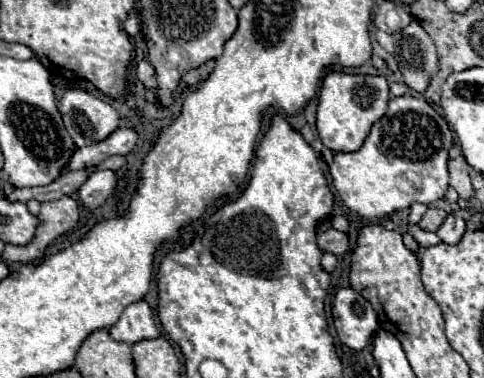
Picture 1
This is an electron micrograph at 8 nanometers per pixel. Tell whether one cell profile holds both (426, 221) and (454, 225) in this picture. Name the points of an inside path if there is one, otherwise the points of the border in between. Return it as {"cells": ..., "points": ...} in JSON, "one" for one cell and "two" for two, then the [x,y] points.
{"cells":"two","points":[[437,233],[437,230],[441,227],[441,224],[443,224],[443,222],[447,219],[448,215]]}

